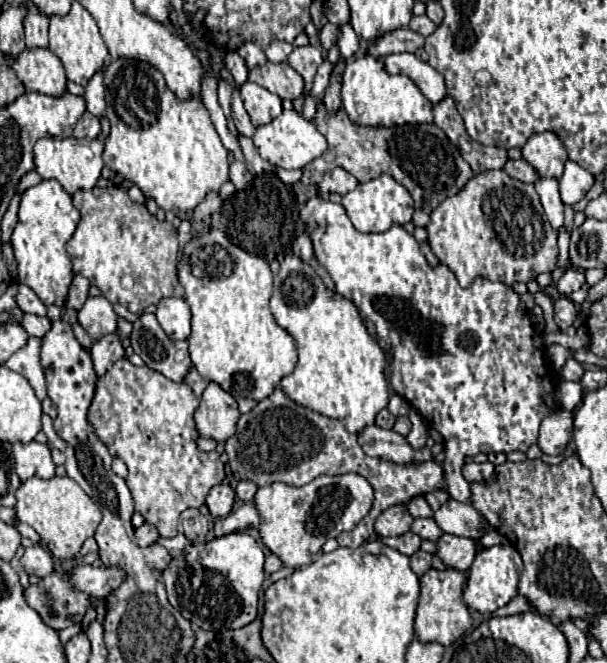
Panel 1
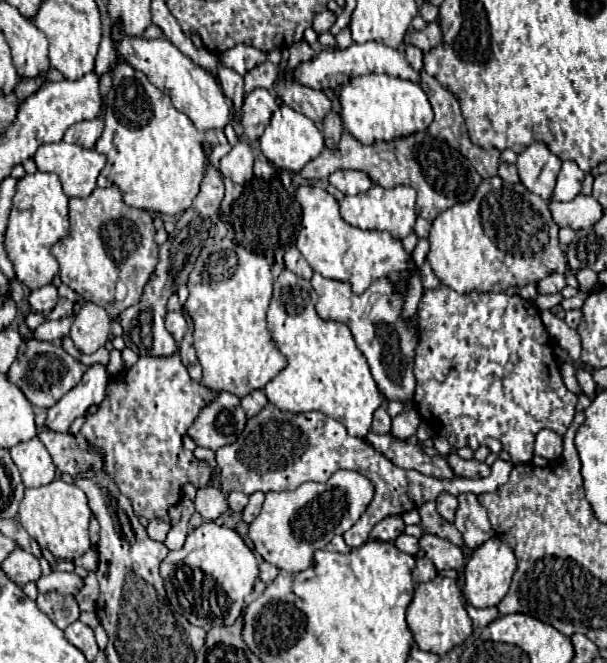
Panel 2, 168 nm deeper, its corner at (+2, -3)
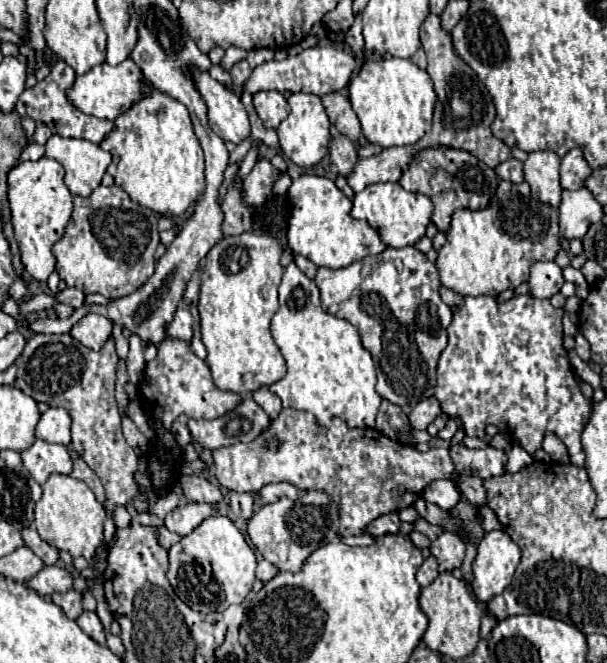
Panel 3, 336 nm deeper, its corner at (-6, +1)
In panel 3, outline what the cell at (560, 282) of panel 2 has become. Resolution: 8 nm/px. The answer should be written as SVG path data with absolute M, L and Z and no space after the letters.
M536 262L530 268L530 294L536 298L552 298L564 282L562 268L556 262Z

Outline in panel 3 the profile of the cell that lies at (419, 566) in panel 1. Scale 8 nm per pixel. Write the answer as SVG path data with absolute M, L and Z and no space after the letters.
M428 556L424 564L416 572L416 580L420 586L428 586L438 576L438 560L434 556Z

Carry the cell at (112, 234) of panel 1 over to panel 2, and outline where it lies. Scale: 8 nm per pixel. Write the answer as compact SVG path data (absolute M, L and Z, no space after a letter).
M116 186L96 188L88 198L70 198L68 214L68 236L50 250L60 264L58 274L86 302L102 306L111 319L112 334L122 336L116 316L140 300L140 292L156 268L158 246L152 240L156 232L152 216L146 210L126 206Z

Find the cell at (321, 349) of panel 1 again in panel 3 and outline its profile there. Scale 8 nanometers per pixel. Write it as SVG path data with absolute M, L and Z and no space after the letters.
M294 262L284 270L280 308L272 318L272 338L288 366L286 376L270 386L270 392L282 400L282 408L308 412L316 416L318 424L338 416L354 428L374 428L382 398L374 390L376 368L372 356L362 346L360 334L352 324L322 310L316 282Z

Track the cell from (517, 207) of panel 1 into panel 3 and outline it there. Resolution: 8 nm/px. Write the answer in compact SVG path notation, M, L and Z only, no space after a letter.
M500 180L492 198L494 202L488 208L456 210L446 230L446 244L438 250L436 268L440 282L460 296L498 296L508 288L516 288L528 282L534 262L556 260L562 250L556 208L532 198L526 182L514 184Z

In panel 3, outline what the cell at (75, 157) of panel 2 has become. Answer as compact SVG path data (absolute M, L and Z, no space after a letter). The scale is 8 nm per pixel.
M58 134L48 138L46 158L54 158L64 166L64 182L76 196L90 196L100 186L104 172L112 162L110 152L104 152L98 144Z

